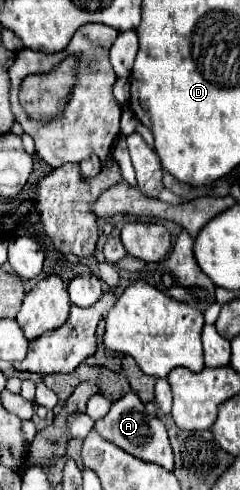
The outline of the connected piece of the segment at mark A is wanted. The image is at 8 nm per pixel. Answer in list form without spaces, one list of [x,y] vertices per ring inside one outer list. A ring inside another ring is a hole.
[[[129,391],[123,399],[115,401],[111,405],[109,413],[103,419],[95,421],[95,431],[103,439],[115,443],[123,451],[127,451],[127,453],[131,453],[131,455],[135,455],[135,457],[139,457],[143,461],[159,463],[161,467],[165,467],[169,471],[173,469],[173,451],[171,451],[171,445],[169,445],[169,439],[167,439],[165,425],[159,419],[147,415],[145,405],[139,401],[139,397],[133,391]]]

